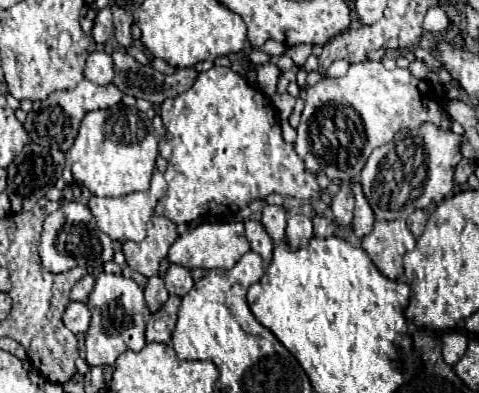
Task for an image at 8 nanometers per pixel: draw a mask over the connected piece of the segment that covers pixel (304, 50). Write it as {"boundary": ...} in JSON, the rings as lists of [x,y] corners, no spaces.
{"boundary":[[[301,44],[301,46],[297,46],[297,48],[287,48],[287,56],[291,56],[297,66],[303,66],[305,60],[311,56],[311,50],[313,50],[311,46]]]}

